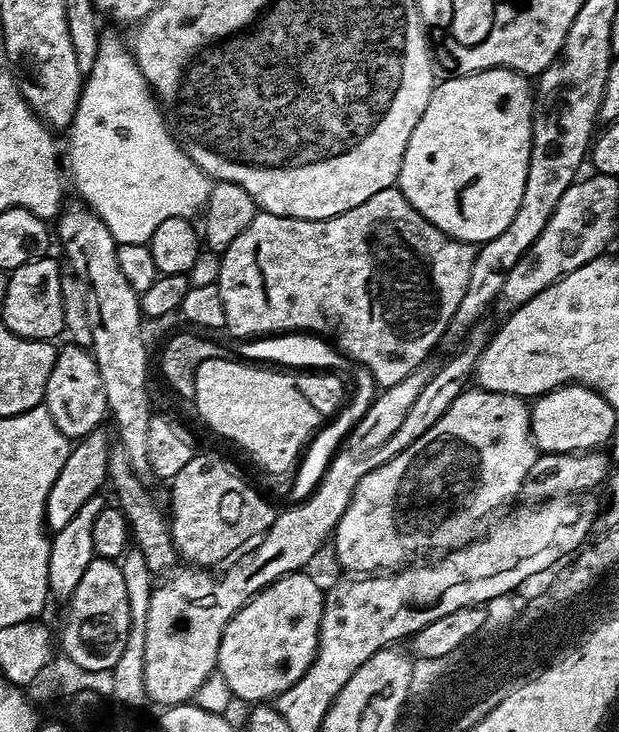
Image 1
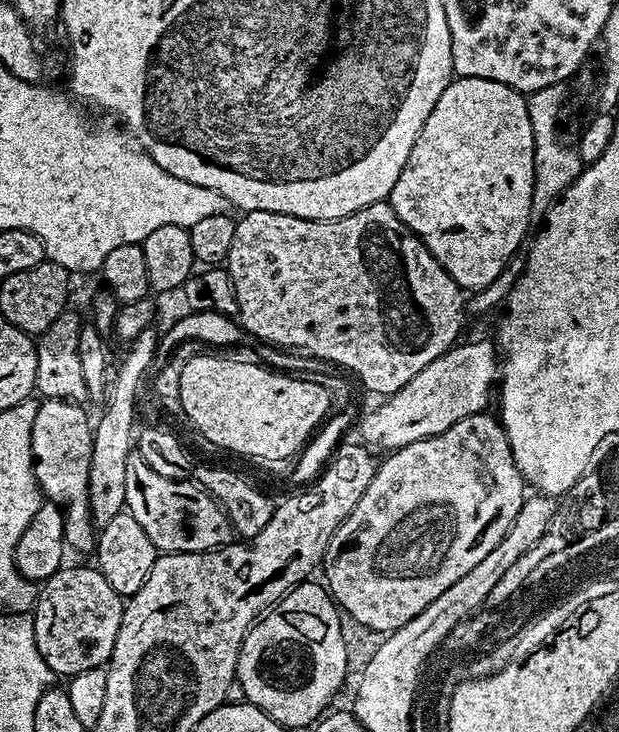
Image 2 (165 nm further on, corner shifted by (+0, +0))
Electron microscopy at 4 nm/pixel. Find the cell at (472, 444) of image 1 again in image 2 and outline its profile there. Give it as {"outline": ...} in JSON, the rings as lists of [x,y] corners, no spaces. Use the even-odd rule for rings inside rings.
{"outline":[[[482,411],[473,416],[467,416],[462,418],[462,422],[454,422],[450,430],[442,430],[442,434],[434,434],[430,438],[387,453],[383,457],[384,460],[379,461],[370,486],[366,486],[366,494],[358,498],[358,506],[354,506],[354,510],[330,538],[322,565],[322,573],[324,572],[325,576],[323,579],[326,581],[326,587],[332,599],[345,613],[348,611],[362,627],[369,628],[372,632],[387,634],[406,626],[406,622],[422,614],[422,610],[426,610],[426,606],[430,606],[430,602],[434,602],[434,598],[438,598],[442,590],[450,590],[450,586],[454,586],[458,578],[470,574],[470,570],[474,570],[474,566],[478,566],[478,562],[482,562],[482,558],[486,558],[486,554],[490,554],[490,550],[494,550],[494,546],[498,546],[502,538],[506,538],[506,530],[510,530],[514,518],[518,518],[518,510],[526,499],[526,491],[524,492],[526,481],[514,462],[514,454],[510,450],[510,442],[504,433],[504,425],[495,415],[488,415],[487,411]]]}

